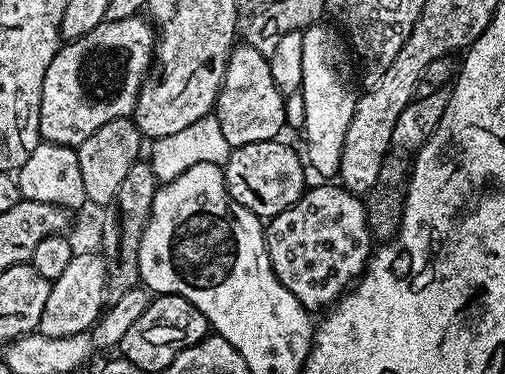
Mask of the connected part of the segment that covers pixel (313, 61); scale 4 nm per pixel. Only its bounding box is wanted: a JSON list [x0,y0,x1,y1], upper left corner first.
[300,24,358,179]

